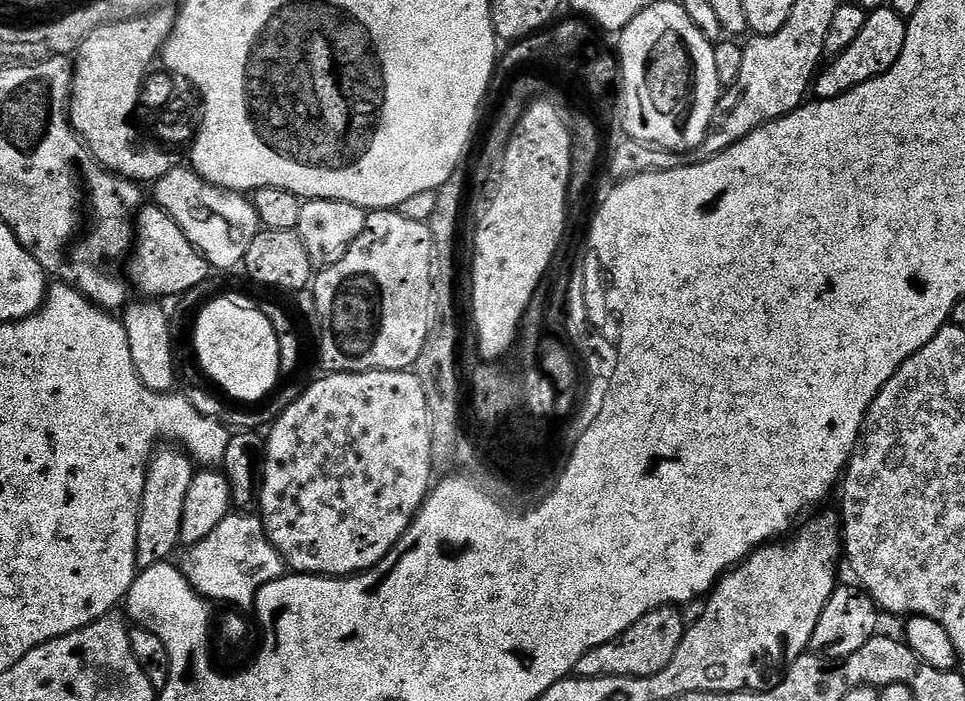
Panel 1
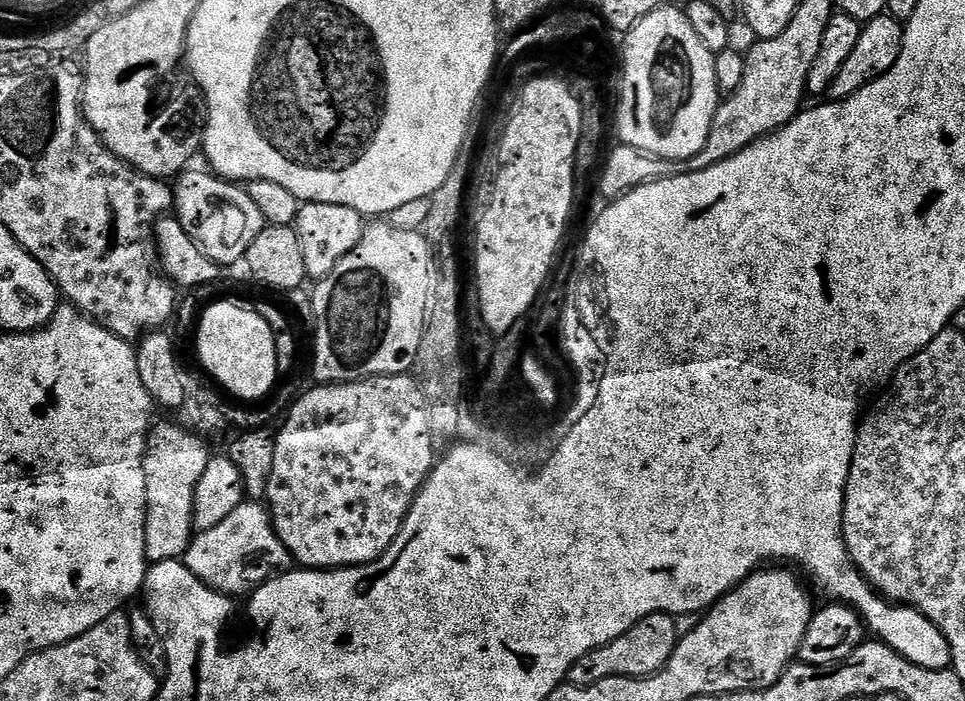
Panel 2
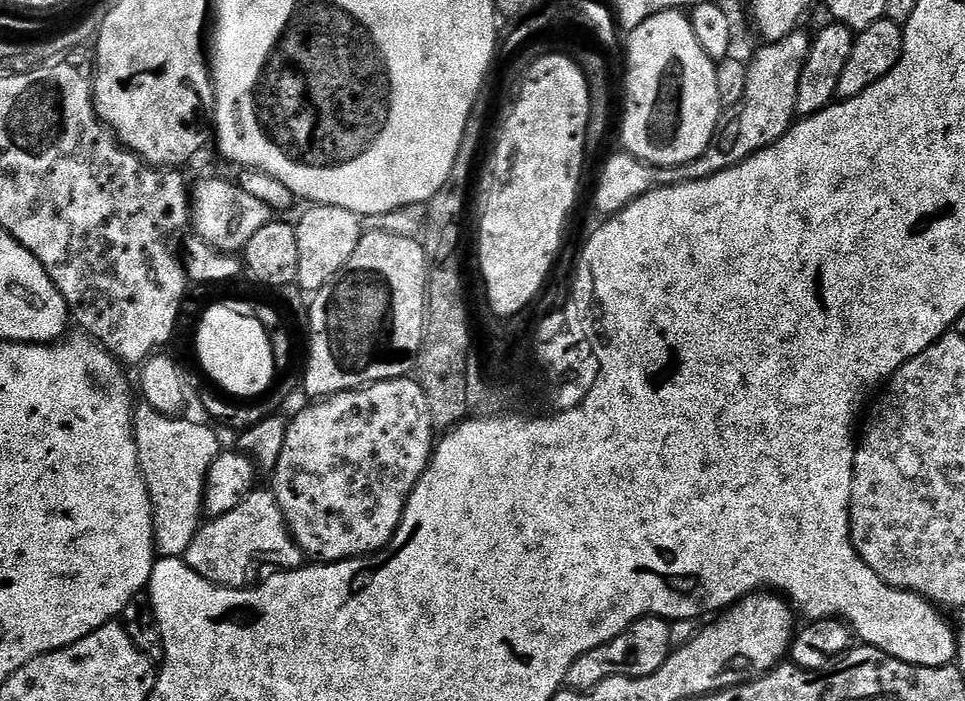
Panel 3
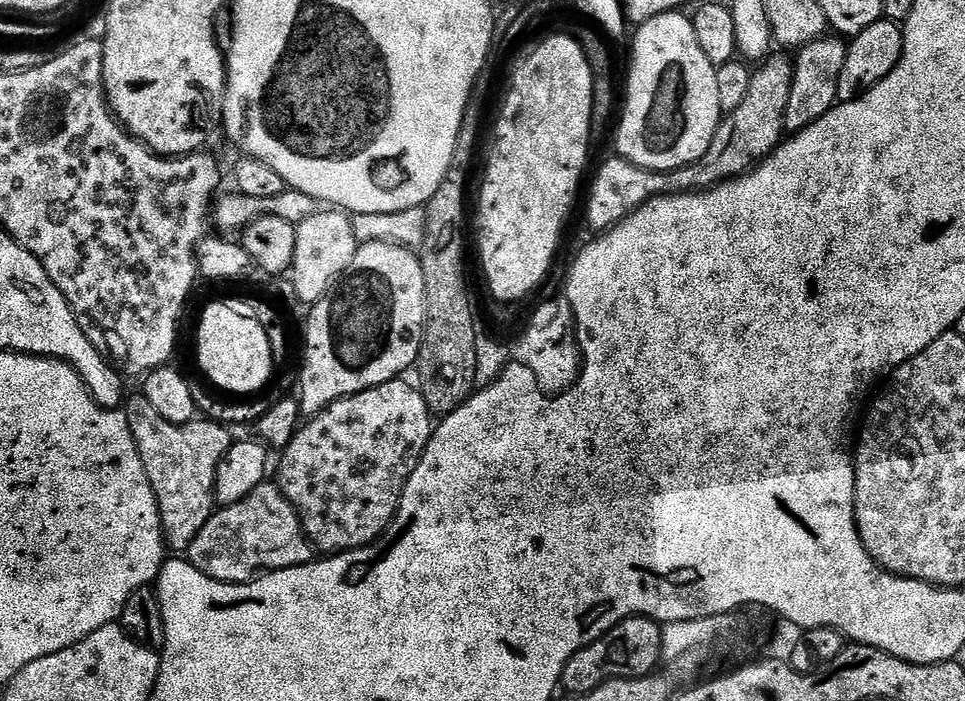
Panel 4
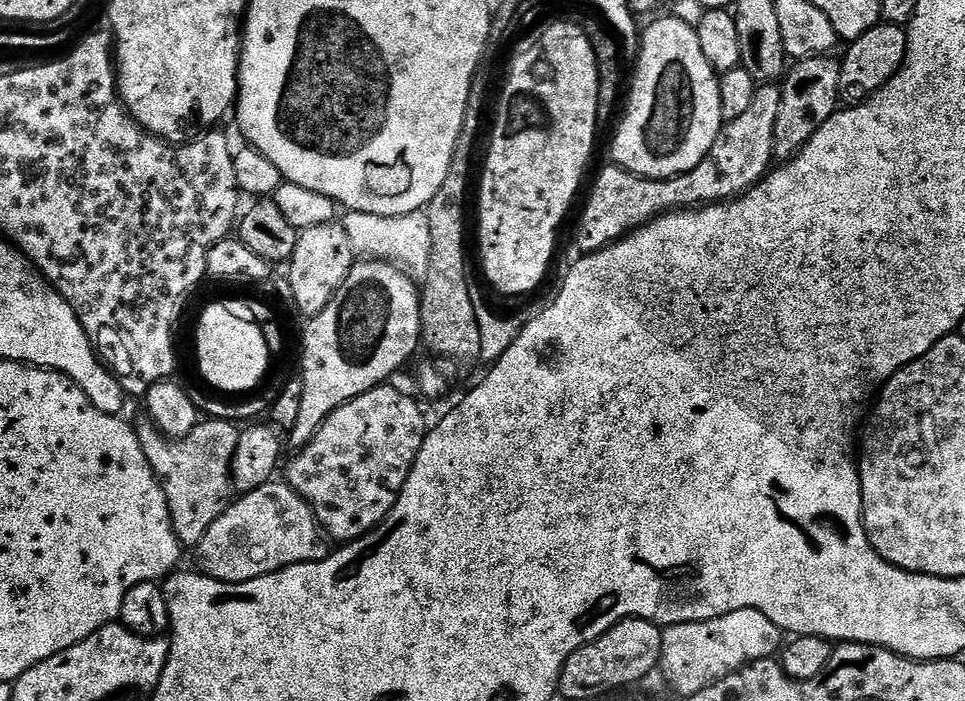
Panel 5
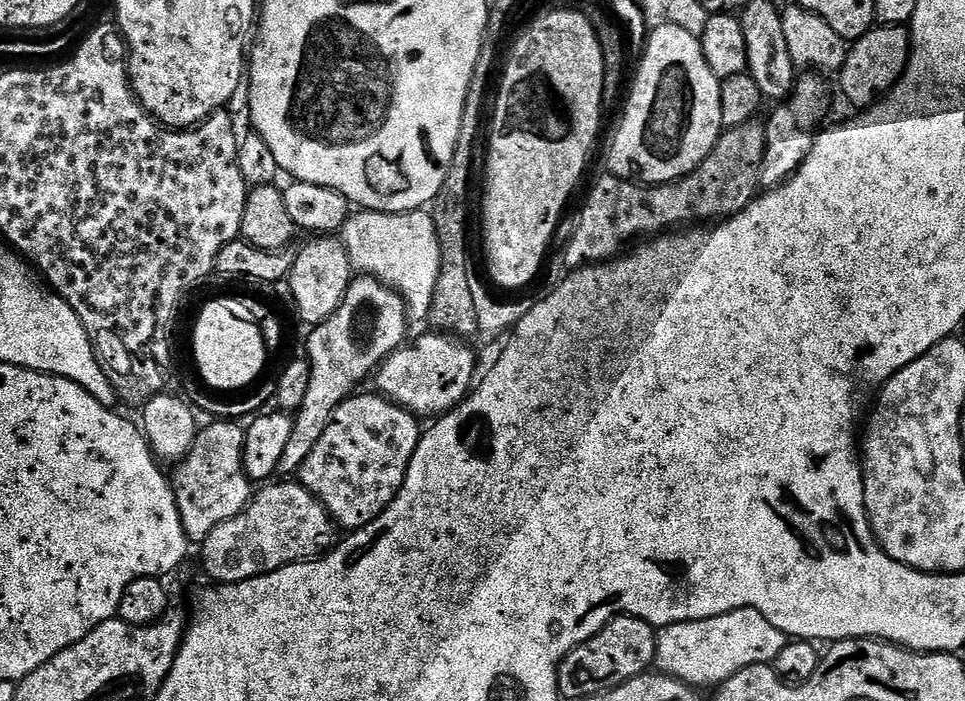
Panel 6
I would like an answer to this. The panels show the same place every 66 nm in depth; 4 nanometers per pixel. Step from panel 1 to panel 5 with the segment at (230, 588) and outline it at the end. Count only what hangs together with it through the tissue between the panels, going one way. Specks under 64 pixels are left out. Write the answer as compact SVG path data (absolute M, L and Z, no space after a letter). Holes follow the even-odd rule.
M287 482L276 483L263 484L258 486L258 490L250 490L239 498L233 499L226 511L218 518L218 522L214 522L210 530L206 530L206 538L202 538L202 542L194 549L196 560L200 563L199 571L203 575L227 584L250 582L254 578L274 574L295 564L309 564L315 560L324 560L330 555L326 537L314 518L314 510L310 510L306 501Z

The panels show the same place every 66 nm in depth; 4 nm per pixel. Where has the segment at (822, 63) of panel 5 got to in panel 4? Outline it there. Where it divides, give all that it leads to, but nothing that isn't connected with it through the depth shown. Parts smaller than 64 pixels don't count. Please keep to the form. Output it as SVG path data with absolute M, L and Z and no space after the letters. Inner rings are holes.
M825 34L818 40L811 40L795 53L792 69L794 78L790 86L790 103L784 115L784 131L788 134L801 132L806 126L818 122L838 103L838 77L846 63L848 44L839 35Z

